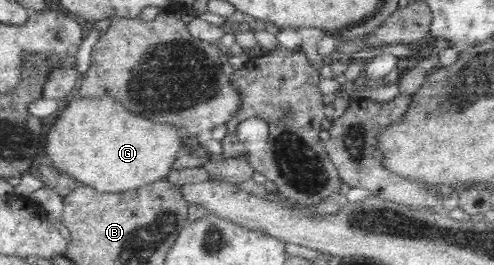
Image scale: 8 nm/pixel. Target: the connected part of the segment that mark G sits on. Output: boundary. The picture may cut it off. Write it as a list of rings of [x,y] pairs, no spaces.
[[[71,97],[69,106],[61,113],[47,133],[45,141],[46,157],[59,174],[68,175],[78,184],[92,187],[103,193],[119,193],[130,189],[139,189],[144,185],[159,181],[167,175],[175,155],[185,146],[185,139],[179,129],[169,123],[149,121],[140,115],[129,113],[121,103],[112,97],[91,97],[83,100]]]

